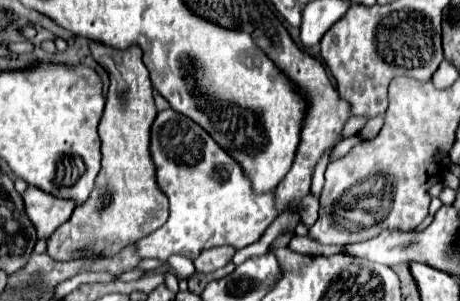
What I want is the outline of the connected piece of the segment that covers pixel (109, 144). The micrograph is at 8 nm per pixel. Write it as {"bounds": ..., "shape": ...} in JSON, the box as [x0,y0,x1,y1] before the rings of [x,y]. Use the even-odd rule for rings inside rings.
{"bounds":[47,41,167,261],"shape":[[[89,41],[89,49],[93,59],[109,73],[111,85],[107,93],[107,105],[99,123],[99,137],[101,137],[101,153],[103,153],[103,167],[97,175],[97,185],[85,205],[77,207],[69,221],[65,221],[57,231],[47,239],[47,255],[55,261],[67,261],[87,255],[87,253],[115,253],[121,251],[125,245],[147,237],[155,229],[159,229],[167,215],[167,197],[157,189],[155,185],[155,169],[153,161],[149,159],[149,127],[157,115],[155,103],[153,103],[153,87],[149,79],[149,71],[143,65],[143,51],[137,45],[131,45],[127,49],[113,49],[99,41]]]}

